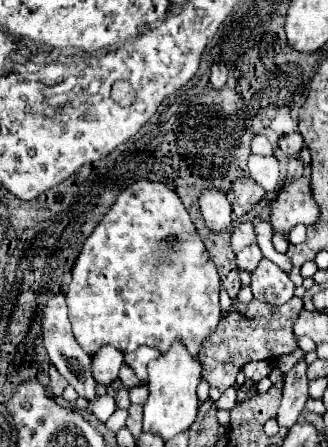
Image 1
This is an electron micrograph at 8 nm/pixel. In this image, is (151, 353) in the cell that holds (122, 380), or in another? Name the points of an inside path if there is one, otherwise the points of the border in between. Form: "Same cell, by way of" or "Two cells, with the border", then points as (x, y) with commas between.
Two cells, with the border (122, 362), (128, 364), (128, 366), (132, 368), (132, 370), (134, 370), (134, 372), (137, 375), (139, 375), (143, 383)

